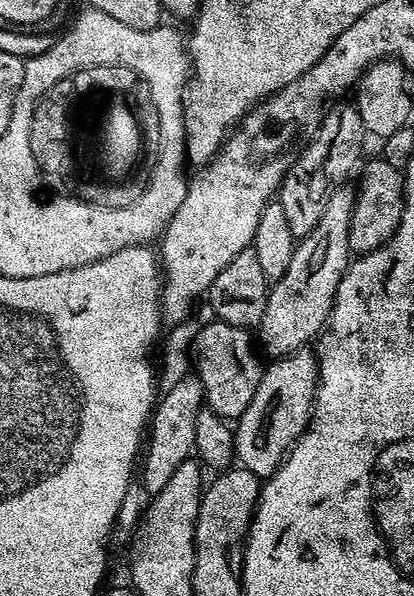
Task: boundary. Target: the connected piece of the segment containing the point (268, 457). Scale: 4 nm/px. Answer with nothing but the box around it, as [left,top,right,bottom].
[234,348,318,480]

